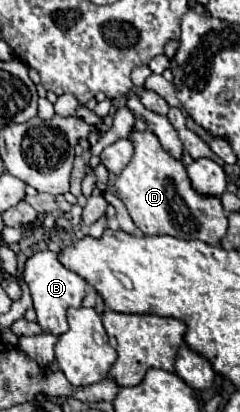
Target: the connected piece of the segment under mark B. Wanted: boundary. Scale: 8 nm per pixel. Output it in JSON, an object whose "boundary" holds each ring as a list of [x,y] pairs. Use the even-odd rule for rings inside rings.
{"boundary":[[[40,250],[36,252],[32,258],[26,260],[22,276],[30,288],[32,300],[34,300],[34,310],[38,316],[38,324],[42,326],[44,332],[50,334],[64,334],[68,330],[68,320],[66,320],[66,310],[72,306],[82,306],[82,300],[86,296],[86,280],[80,278],[78,274],[74,274],[72,270],[68,270],[60,260],[58,260],[58,252],[52,250]]]}

